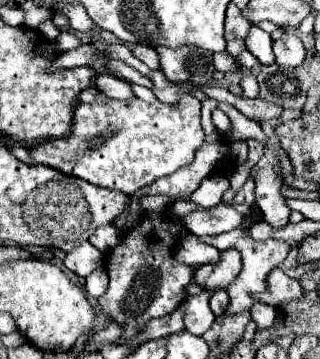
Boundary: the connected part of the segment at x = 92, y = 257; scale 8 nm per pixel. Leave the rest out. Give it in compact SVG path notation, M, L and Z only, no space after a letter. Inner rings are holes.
M89 241L77 245L73 251L65 255L65 267L79 277L87 277L91 271L103 267L103 261L105 255L97 251Z

